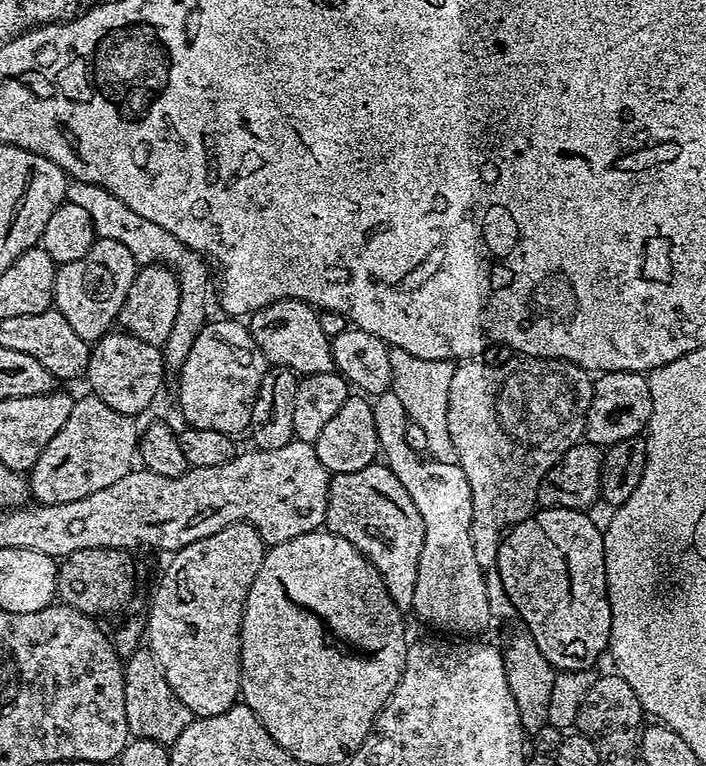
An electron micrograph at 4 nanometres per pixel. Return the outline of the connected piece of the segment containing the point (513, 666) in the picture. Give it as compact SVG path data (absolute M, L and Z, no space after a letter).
M495 570L485 571L486 598L490 598L490 610L497 621L505 620L508 628L513 632L508 645L503 645L504 665L506 666L506 682L510 686L516 706L520 711L520 725L525 733L531 734L542 730L542 726L548 723L547 711L550 705L550 692L554 687L557 669L546 662L546 658L534 642L534 638L527 632L520 615L514 610L510 602L510 594L502 586L502 578Z

